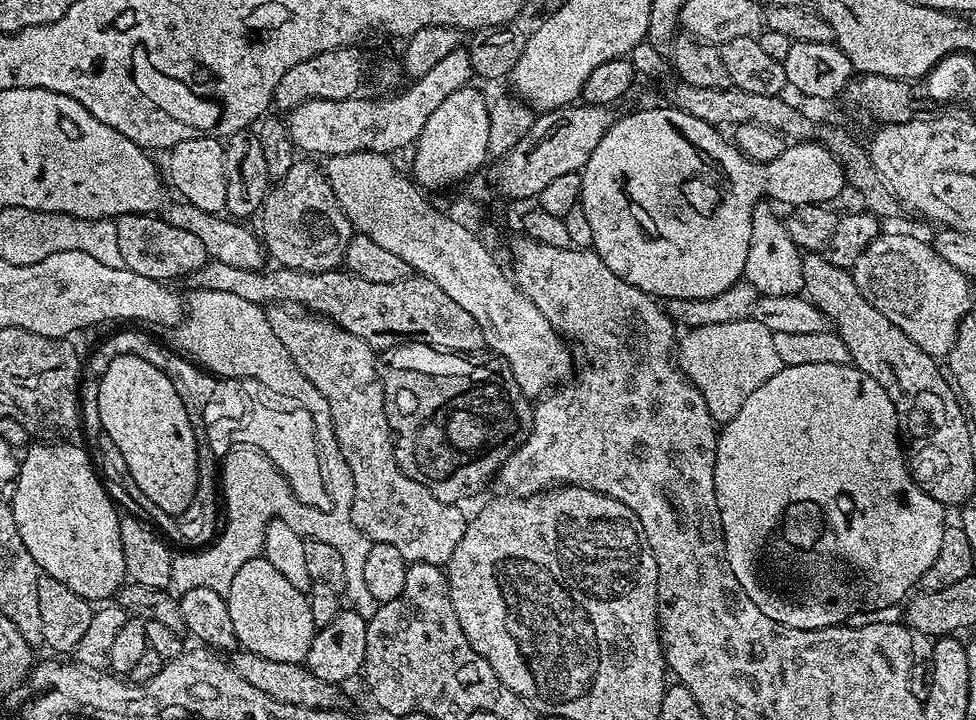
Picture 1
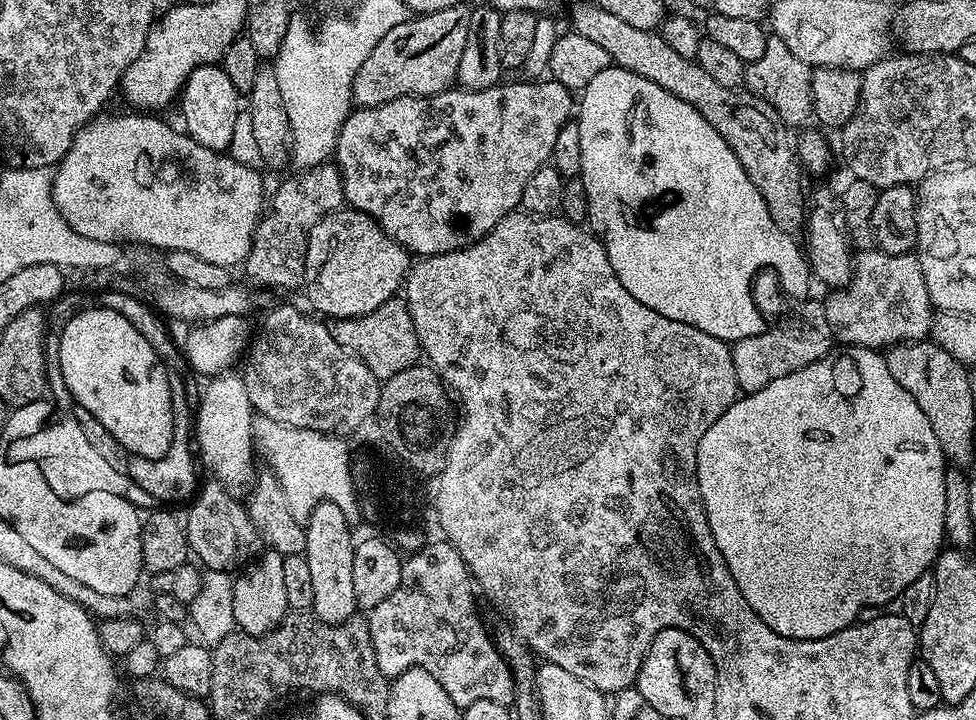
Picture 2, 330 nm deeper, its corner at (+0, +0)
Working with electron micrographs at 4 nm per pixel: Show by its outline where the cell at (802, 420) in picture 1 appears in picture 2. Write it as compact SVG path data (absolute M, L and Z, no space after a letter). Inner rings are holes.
M840 346L837 349L837 352L836 349L829 351L828 355L810 366L802 366L802 370L774 378L774 382L762 386L762 390L741 395L724 411L722 418L718 418L718 422L702 434L702 442L698 442L696 451L698 490L706 510L710 534L722 554L724 565L730 570L734 582L738 582L738 590L742 598L750 602L754 614L758 614L770 630L795 640L826 638L857 623L860 611L866 606L898 600L914 578L935 565L946 544L946 461L944 451L938 446L938 438L934 438L934 430L930 430L930 418L926 418L918 402L914 402L914 398L910 398L898 382L894 382L887 359L877 349L855 346Z

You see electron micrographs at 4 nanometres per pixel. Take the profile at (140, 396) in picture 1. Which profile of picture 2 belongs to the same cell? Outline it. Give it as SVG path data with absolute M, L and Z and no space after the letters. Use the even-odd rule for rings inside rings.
M83 308L80 312L74 314L65 328L58 336L58 353L62 364L62 378L65 379L66 386L69 387L76 408L85 408L92 417L102 426L106 426L106 430L110 430L110 434L118 441L124 451L133 455L141 456L146 459L159 460L170 450L170 442L174 438L172 430L172 408L171 408L171 390L168 375L170 371L164 365L160 356L154 352L153 347L142 338L134 326L130 326L130 322L126 322L126 318L122 318L122 314L118 314L114 310L104 308Z

